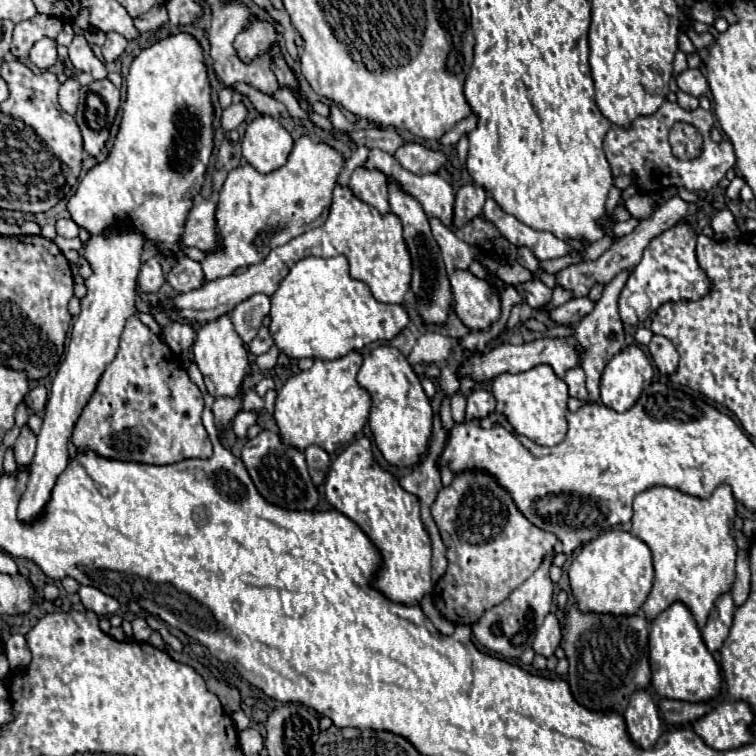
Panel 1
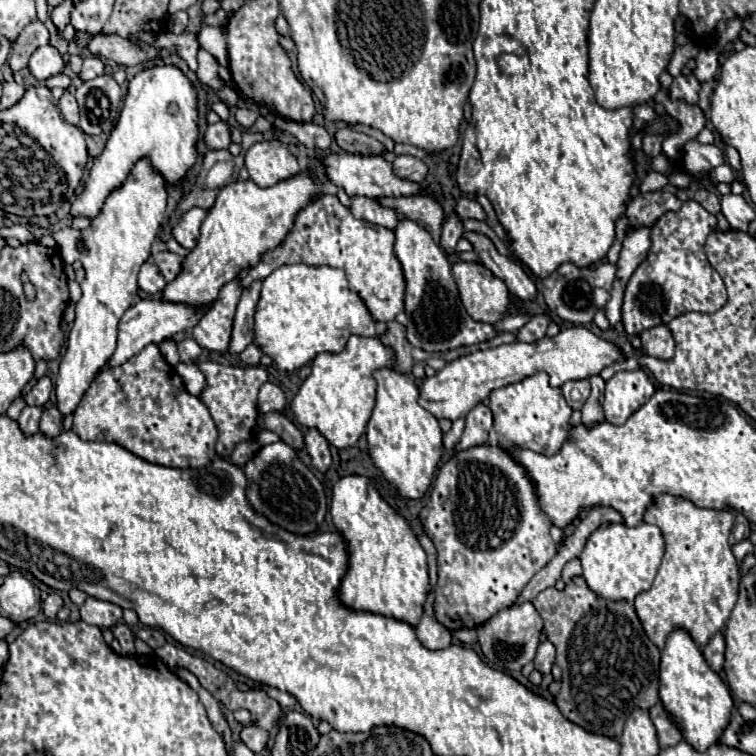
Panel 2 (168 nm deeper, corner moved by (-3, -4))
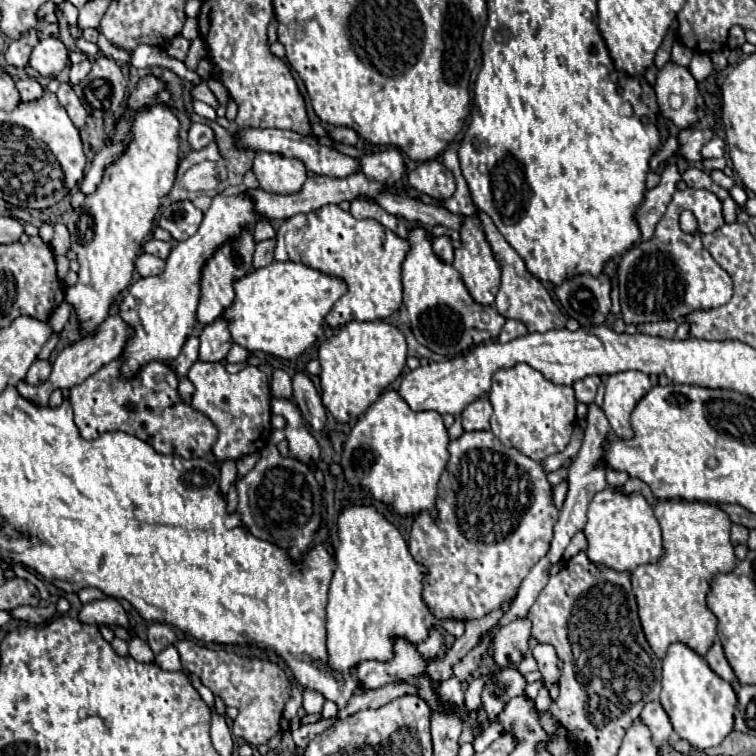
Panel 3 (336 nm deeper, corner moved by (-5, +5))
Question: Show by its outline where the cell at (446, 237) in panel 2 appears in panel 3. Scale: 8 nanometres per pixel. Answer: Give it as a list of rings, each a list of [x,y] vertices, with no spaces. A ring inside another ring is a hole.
[[[435,236],[433,238],[433,248],[435,248],[435,254],[445,260],[445,262],[453,262],[453,244],[451,244],[451,238],[449,236]]]

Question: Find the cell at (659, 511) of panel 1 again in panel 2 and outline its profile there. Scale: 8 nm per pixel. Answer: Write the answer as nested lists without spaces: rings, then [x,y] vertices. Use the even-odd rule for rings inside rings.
[[[661,495],[645,513],[645,523],[661,529],[667,543],[665,557],[649,591],[635,597],[635,611],[647,637],[663,649],[665,639],[675,629],[685,629],[703,649],[719,633],[737,601],[739,565],[733,557],[729,535],[733,529],[733,511],[699,509],[693,503]]]

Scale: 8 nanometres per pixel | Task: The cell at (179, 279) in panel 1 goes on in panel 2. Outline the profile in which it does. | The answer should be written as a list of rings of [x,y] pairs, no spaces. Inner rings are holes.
[[[161,251],[161,253],[153,255],[153,261],[159,267],[159,271],[163,273],[165,281],[173,281],[179,275],[179,271],[181,271],[183,257],[179,257],[179,255],[171,253],[171,251]]]

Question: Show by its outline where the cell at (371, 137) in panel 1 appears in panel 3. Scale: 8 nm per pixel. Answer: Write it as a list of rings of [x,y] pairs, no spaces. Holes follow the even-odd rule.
[[[349,126],[333,128],[333,130],[329,132],[329,136],[331,136],[333,140],[337,140],[337,142],[345,142],[345,144],[351,144],[351,146],[355,146],[355,144],[359,142],[359,134],[357,134],[353,128],[349,128]]]

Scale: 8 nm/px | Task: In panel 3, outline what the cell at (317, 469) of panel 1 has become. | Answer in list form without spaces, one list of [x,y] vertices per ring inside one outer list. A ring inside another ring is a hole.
[[[297,372],[295,378],[293,378],[293,400],[299,406],[303,418],[307,420],[307,424],[315,432],[321,432],[323,426],[325,426],[325,420],[327,420],[327,412],[321,404],[319,392],[315,390],[309,376],[303,374],[303,372]]]

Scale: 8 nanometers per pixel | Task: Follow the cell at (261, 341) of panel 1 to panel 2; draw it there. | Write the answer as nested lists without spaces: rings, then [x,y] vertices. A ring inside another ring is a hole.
[[[249,345],[239,357],[241,357],[241,361],[245,363],[245,365],[259,365],[259,359],[261,359],[261,349],[257,347],[257,345]]]

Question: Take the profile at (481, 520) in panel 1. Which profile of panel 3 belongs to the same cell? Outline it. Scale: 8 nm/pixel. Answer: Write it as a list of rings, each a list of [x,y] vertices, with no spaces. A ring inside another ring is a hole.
[[[465,432],[461,438],[449,442],[449,462],[447,462],[447,468],[439,480],[435,510],[437,510],[437,516],[431,516],[431,512],[427,512],[427,510],[423,510],[415,516],[413,526],[411,526],[413,536],[409,536],[409,548],[413,548],[411,554],[415,556],[415,560],[419,560],[427,568],[427,578],[423,584],[423,600],[429,606],[429,610],[437,618],[453,618],[453,620],[463,620],[463,622],[471,620],[471,618],[483,618],[493,608],[499,608],[505,600],[509,600],[517,594],[519,584],[523,582],[527,572],[547,554],[547,548],[553,538],[553,524],[559,516],[559,510],[553,506],[553,500],[551,500],[551,484],[545,478],[541,462],[531,460],[529,456],[521,454],[517,448],[503,446],[501,440],[493,432]]]

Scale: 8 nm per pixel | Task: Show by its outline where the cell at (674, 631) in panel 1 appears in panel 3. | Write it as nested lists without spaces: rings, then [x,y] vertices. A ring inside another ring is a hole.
[[[683,642],[669,646],[663,658],[663,680],[661,680],[661,706],[665,708],[673,730],[679,738],[691,742],[693,748],[707,750],[719,746],[721,740],[733,730],[733,712],[737,696],[729,682],[717,676],[703,656],[691,650]]]

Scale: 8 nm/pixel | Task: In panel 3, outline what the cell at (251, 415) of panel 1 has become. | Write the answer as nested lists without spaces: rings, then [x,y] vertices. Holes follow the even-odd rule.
[[[225,460],[221,464],[221,488],[223,488],[223,494],[227,494],[231,482],[235,480],[237,476],[237,462],[235,460]]]

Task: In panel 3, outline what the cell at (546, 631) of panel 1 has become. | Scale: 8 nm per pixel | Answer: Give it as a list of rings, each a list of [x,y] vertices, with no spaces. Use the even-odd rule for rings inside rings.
[[[537,644],[533,648],[533,658],[537,660],[539,672],[543,674],[545,686],[551,688],[559,680],[559,676],[561,676],[557,672],[557,654],[555,654],[555,648],[551,644]]]

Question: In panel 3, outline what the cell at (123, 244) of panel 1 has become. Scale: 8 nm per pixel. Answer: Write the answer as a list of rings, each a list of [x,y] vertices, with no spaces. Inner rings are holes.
[[[151,106],[143,112],[137,112],[133,116],[133,136],[135,138],[129,144],[127,152],[105,170],[103,180],[101,180],[99,188],[95,190],[95,194],[87,196],[83,206],[75,208],[67,220],[67,228],[71,232],[71,250],[77,252],[77,260],[79,260],[81,268],[79,268],[77,284],[65,290],[65,300],[77,312],[79,334],[83,338],[97,334],[97,330],[109,316],[109,306],[131,284],[131,278],[135,272],[135,258],[141,254],[141,246],[143,246],[145,238],[151,234],[151,226],[153,226],[155,214],[159,212],[161,200],[171,192],[173,182],[175,182],[175,172],[177,172],[177,164],[179,164],[177,130],[179,130],[179,120],[165,106]]]

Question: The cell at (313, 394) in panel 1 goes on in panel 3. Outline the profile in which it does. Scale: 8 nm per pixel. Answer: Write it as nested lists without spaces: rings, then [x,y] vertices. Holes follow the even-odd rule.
[[[347,322],[337,334],[327,338],[319,346],[321,364],[321,400],[331,412],[335,422],[347,424],[361,416],[379,394],[391,386],[391,382],[405,368],[407,344],[397,326],[387,322]]]

